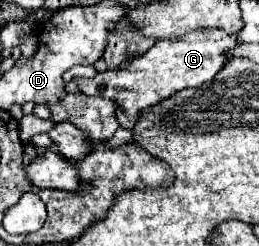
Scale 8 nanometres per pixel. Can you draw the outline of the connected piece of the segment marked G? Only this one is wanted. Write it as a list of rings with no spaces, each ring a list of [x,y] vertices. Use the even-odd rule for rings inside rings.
[[[220,29],[196,31],[192,35],[182,35],[180,39],[158,39],[154,47],[150,47],[144,55],[132,57],[124,65],[96,73],[96,77],[92,79],[76,77],[74,81],[84,95],[102,95],[114,101],[118,105],[120,127],[132,129],[142,109],[156,105],[158,101],[166,99],[168,95],[174,95],[176,91],[200,87],[202,83],[210,81],[228,61],[224,51],[236,45],[236,37]]]

